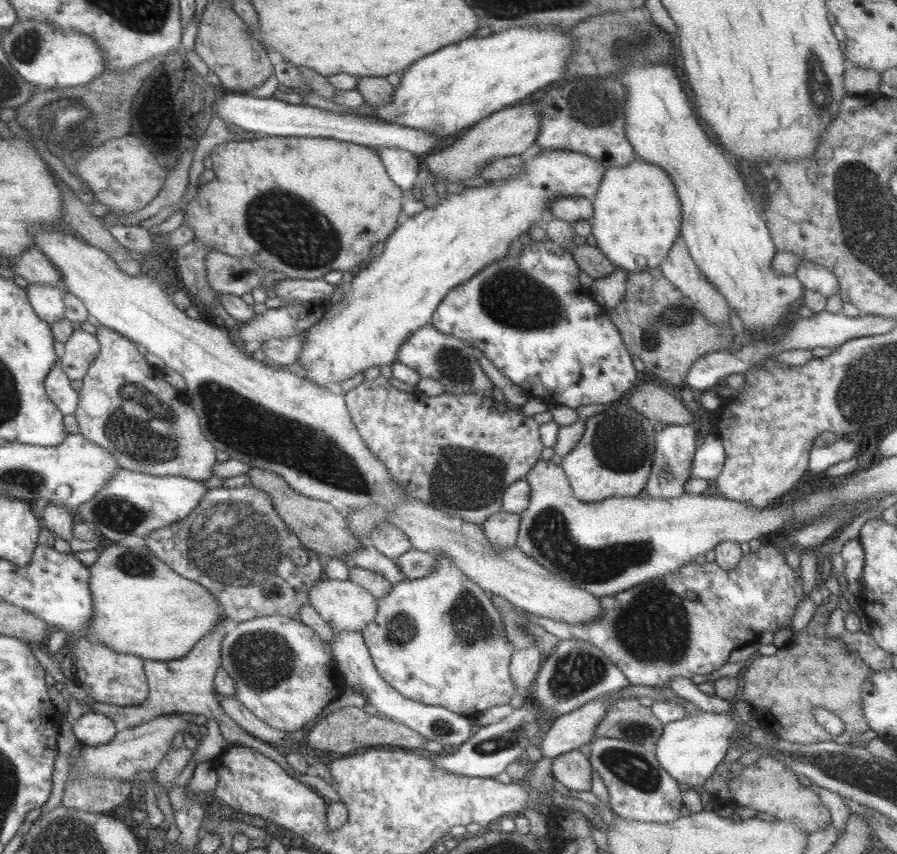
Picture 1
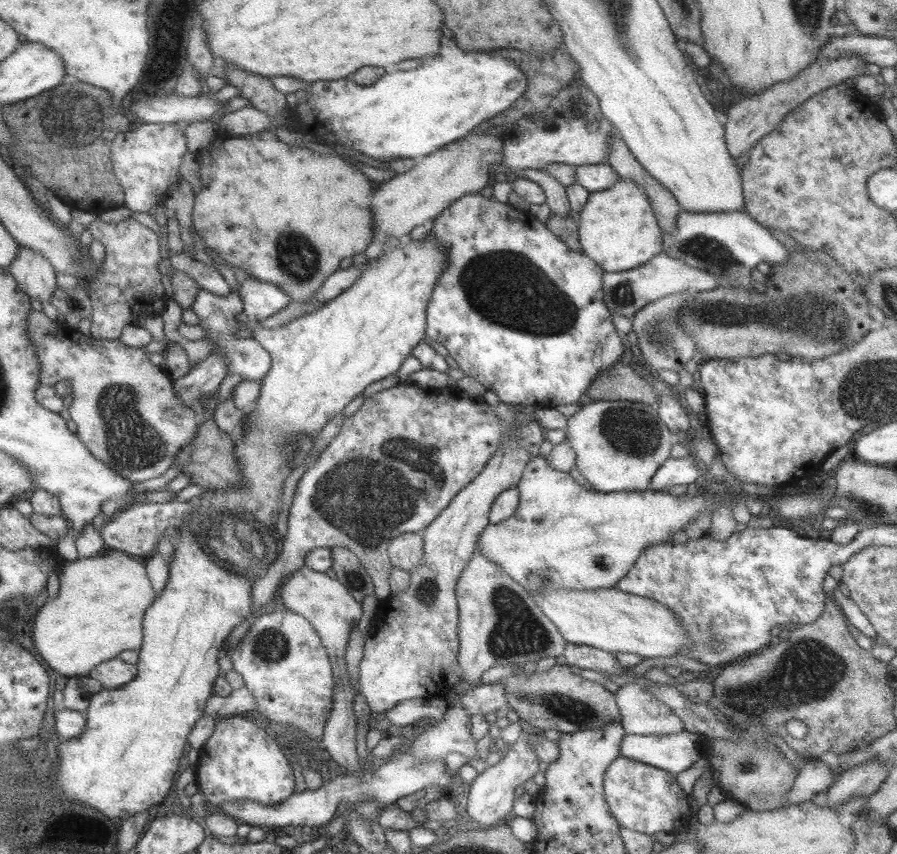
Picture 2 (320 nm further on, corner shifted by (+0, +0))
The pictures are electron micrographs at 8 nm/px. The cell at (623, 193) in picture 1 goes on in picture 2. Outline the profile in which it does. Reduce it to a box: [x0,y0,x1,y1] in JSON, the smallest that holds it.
[578,179,662,272]

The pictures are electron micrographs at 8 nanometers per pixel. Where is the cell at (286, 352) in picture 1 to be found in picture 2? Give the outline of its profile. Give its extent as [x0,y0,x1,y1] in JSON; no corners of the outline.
[191,290,271,380]

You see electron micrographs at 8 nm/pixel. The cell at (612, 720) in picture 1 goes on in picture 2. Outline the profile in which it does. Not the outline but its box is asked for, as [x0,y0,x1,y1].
[497,663,620,733]

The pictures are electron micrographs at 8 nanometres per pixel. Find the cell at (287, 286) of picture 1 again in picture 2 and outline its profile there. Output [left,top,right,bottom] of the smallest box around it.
[236,277,289,324]

